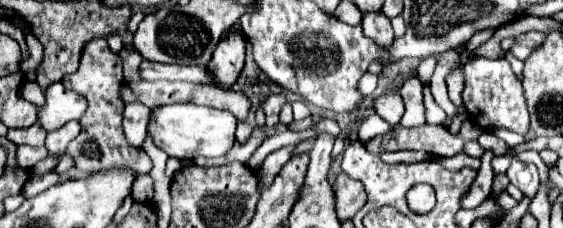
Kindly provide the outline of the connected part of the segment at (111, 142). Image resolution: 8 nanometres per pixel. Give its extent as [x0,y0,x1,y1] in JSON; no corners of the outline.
[61,38,151,174]

